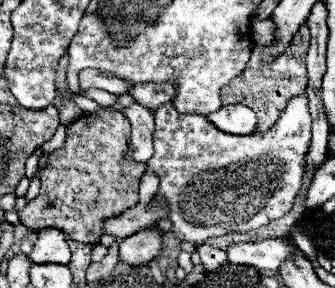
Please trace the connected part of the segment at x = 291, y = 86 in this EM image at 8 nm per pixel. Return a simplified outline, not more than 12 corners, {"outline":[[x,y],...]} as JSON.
{"outline":[[303,24],[273,64],[255,46],[223,86],[223,104],[245,104],[269,130],[307,86],[311,38]]}

